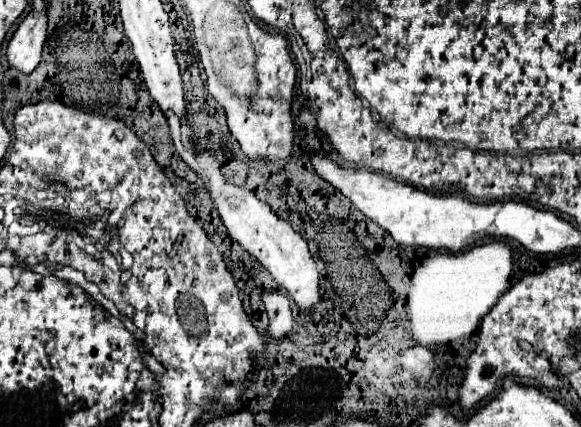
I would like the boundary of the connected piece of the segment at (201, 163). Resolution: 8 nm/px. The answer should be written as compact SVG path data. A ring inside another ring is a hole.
M169 115L169 125L171 125L173 143L175 143L181 159L205 179L205 185L211 191L211 199L213 199L229 235L253 259L257 259L257 263L261 263L271 273L273 281L277 283L277 291L291 297L301 315L311 317L313 309L321 303L321 291L319 291L319 271L317 271L315 259L309 253L307 241L297 231L293 231L293 227L287 221L279 219L263 201L259 201L255 197L255 193L245 191L245 189L235 187L229 181L225 181L219 171L219 163L213 159L211 153L201 151L201 149L195 157L191 153L187 153L181 143L181 137L179 137L179 119L175 119L175 115Z

